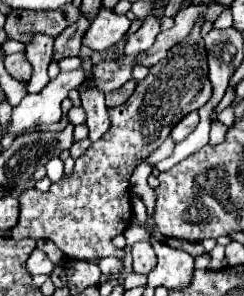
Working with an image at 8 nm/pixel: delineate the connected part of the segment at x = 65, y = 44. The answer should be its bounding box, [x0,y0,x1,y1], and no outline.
[54,16,90,60]

